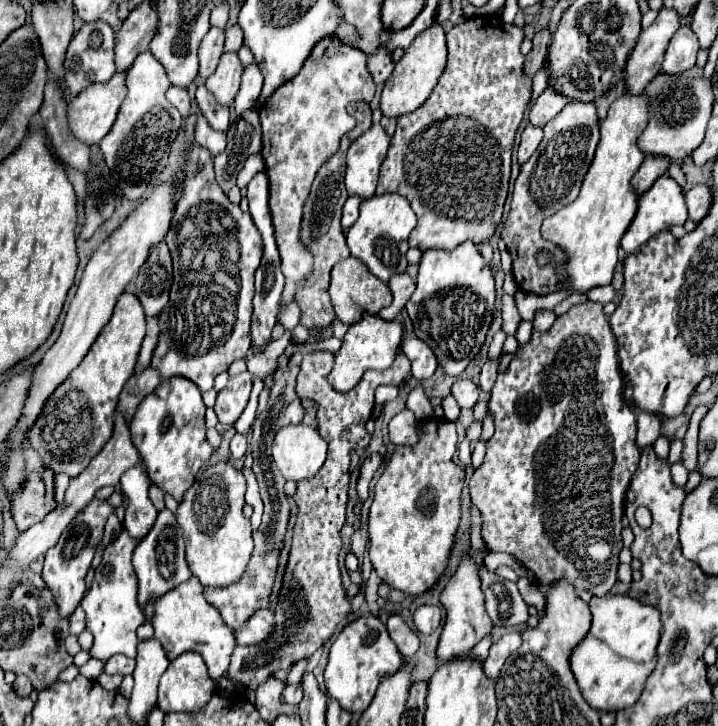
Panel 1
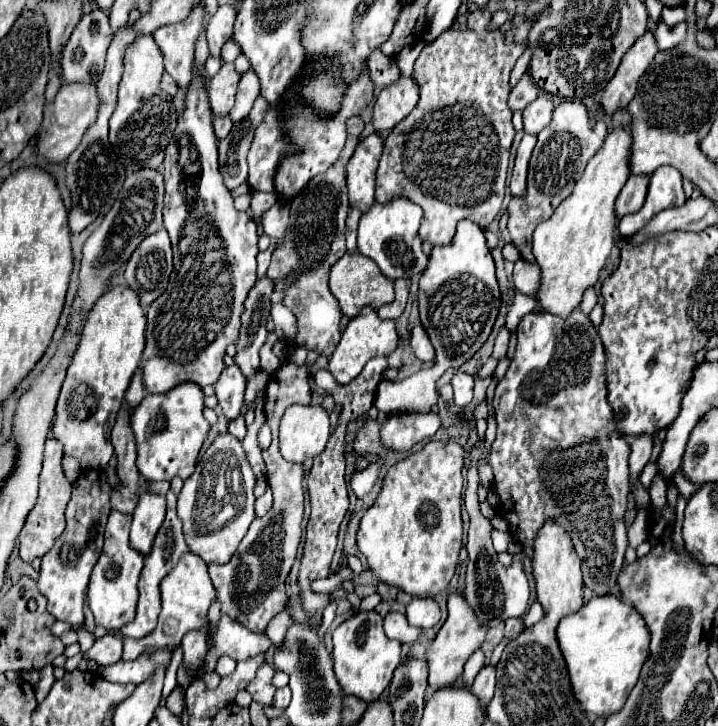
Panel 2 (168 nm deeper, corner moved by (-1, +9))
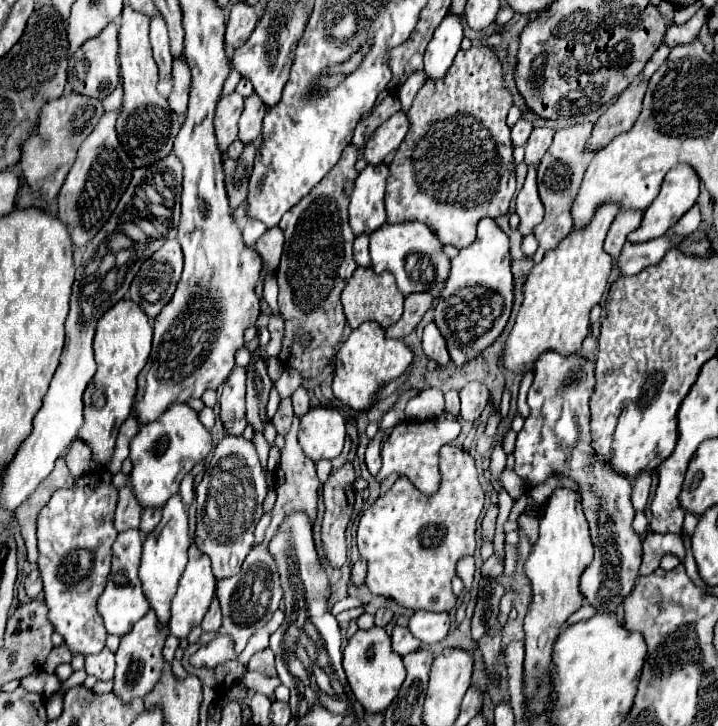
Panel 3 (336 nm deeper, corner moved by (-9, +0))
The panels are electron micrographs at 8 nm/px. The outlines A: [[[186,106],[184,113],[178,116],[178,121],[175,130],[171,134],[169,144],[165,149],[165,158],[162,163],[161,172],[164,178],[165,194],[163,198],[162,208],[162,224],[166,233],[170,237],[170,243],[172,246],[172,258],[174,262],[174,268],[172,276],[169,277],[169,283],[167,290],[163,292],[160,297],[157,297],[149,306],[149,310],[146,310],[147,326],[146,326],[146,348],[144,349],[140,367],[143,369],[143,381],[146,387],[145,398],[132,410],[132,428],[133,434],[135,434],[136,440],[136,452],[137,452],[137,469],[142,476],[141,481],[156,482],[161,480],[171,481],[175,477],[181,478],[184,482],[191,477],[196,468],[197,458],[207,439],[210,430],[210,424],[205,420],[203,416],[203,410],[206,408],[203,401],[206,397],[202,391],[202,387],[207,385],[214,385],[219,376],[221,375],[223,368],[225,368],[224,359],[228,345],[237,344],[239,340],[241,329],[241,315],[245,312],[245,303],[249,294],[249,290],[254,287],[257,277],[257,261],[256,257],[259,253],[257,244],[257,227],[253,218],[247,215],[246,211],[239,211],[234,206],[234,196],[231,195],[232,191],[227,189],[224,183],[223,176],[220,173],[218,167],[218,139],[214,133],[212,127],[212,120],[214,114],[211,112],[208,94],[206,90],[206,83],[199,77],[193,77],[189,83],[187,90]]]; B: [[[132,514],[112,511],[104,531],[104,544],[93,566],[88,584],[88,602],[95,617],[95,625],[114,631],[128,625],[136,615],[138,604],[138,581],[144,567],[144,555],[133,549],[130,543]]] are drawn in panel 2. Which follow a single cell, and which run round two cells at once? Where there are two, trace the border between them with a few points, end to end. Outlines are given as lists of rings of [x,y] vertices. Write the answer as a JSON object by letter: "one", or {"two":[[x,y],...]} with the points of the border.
{"A":{"two":[[201,388],[195,382],[184,380],[164,392],[147,393]]},"B":"one"}

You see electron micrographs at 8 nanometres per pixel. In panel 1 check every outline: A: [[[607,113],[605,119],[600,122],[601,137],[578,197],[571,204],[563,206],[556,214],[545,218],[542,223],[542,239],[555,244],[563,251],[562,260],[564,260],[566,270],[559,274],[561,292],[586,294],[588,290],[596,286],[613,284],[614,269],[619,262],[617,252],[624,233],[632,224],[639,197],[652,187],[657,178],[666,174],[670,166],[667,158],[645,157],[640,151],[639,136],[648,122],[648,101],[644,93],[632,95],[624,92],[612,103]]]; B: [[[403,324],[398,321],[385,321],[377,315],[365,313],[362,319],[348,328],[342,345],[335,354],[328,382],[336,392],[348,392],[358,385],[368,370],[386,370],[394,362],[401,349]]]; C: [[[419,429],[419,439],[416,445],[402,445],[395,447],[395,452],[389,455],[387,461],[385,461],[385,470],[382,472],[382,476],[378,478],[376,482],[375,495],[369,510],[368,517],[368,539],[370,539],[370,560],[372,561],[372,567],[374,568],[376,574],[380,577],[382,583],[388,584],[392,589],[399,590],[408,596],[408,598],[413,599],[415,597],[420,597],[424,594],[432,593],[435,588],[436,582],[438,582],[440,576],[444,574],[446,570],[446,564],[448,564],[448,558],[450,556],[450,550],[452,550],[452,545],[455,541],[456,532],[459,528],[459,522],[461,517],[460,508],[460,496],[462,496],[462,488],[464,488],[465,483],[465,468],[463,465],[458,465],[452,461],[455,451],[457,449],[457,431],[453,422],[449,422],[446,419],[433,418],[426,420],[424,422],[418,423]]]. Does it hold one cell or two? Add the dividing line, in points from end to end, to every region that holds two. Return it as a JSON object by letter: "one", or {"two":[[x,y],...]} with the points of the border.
{"A":{"two":[[645,157],[630,181],[631,189],[638,197]]},"B":"one","C":"one"}

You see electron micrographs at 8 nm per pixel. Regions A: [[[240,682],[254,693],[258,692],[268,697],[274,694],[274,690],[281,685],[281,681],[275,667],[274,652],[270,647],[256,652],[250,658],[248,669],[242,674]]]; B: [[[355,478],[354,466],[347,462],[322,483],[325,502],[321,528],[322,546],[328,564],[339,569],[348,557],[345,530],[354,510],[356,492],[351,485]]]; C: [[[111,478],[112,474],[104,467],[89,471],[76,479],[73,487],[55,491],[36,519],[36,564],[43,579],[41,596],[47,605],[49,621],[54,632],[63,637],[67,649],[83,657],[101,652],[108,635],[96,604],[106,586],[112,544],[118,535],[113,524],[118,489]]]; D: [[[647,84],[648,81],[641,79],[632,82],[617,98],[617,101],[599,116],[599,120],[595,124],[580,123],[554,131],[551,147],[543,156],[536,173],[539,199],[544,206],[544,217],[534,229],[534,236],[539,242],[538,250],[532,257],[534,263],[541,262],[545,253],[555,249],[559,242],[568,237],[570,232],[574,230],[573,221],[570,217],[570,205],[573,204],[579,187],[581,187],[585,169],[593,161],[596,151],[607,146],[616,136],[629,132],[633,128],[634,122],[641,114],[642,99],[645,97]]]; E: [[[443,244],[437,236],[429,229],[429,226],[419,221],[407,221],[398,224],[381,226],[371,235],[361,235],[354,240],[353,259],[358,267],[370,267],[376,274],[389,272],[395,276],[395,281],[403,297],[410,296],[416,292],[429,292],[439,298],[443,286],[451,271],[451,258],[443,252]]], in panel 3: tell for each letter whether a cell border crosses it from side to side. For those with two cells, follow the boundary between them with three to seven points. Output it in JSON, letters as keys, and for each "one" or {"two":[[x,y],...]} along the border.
{"A":{"two":[[248,669],[256,670],[269,676],[277,676]]},"B":"one","C":"one","D":{"two":[[594,124],[583,146],[585,150],[593,153]]},"E":{"two":[[370,235],[369,254],[371,266]]}}

